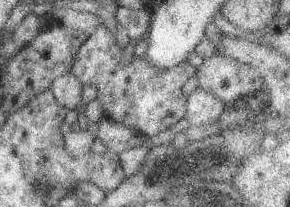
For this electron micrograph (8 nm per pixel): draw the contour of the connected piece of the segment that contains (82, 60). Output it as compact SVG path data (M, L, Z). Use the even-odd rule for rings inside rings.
M97 25L76 51L70 72L78 82L96 86L100 108L114 122L122 122L146 137L176 124L184 117L186 108L187 96L182 94L182 85L195 74L195 67L184 61L172 68L156 68L142 57L132 57L128 64L120 66L122 49L114 39L115 34L108 28Z

